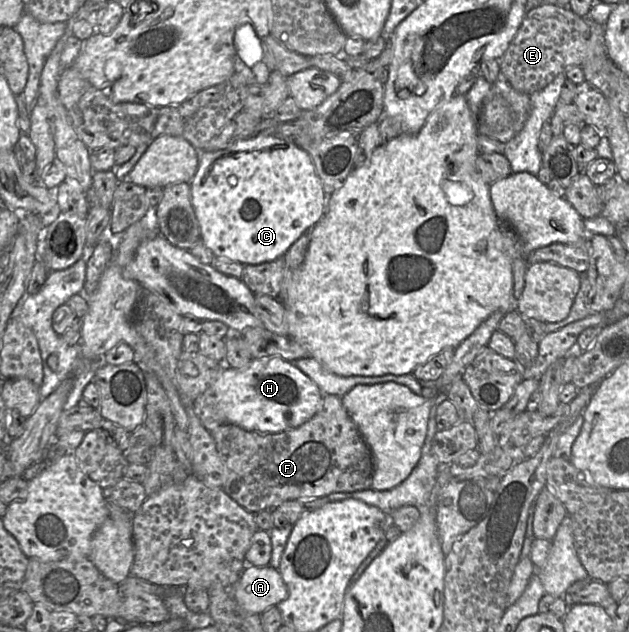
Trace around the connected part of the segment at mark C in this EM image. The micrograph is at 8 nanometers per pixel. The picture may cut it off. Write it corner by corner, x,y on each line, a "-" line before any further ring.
274,137
240,139
223,150
200,152
198,169
190,181
190,195
205,246
216,257
244,265
284,257
293,243
326,213
325,191
309,153
292,140

